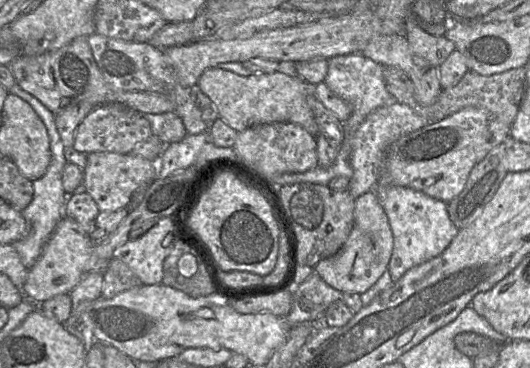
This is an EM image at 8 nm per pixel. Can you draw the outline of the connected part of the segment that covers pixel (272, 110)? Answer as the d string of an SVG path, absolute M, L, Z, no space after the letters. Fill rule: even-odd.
M215 67L202 73L195 90L210 99L218 116L236 132L260 124L288 122L300 125L316 137L318 126L306 100L306 85L302 79L278 71L239 76Z

